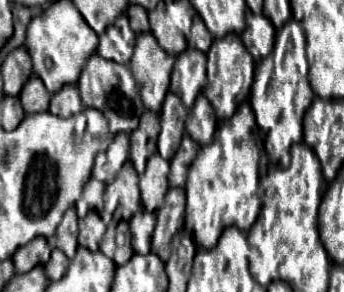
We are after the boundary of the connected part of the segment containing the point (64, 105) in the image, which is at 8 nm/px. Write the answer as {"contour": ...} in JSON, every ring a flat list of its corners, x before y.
{"contour":[[67,84,65,88,61,88,61,92,53,94,49,110,53,114,57,114,57,116,63,116,63,118,69,118,69,116,81,112,83,110,83,104,81,104,77,86,75,84]]}

